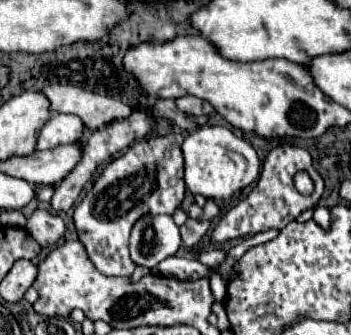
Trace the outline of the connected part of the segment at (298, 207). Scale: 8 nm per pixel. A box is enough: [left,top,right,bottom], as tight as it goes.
[210,145,324,243]

